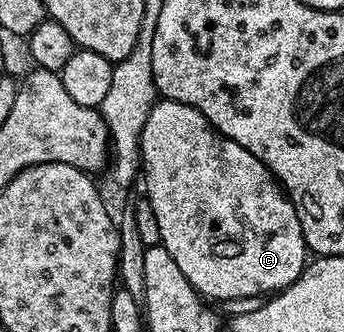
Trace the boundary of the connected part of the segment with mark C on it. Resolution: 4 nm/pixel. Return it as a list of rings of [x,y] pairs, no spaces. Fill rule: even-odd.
[[[160,98],[156,101],[151,107],[151,112],[145,117],[145,125],[140,133],[139,150],[141,152],[141,171],[143,175],[147,174],[145,197],[153,205],[157,226],[161,229],[160,244],[167,250],[169,257],[173,257],[173,261],[177,261],[181,273],[185,273],[185,281],[189,281],[189,285],[193,285],[193,289],[199,292],[204,300],[222,301],[233,297],[253,297],[254,295],[267,297],[272,293],[283,291],[289,285],[293,285],[293,281],[297,281],[297,277],[301,277],[304,267],[309,262],[309,252],[305,237],[301,233],[301,221],[297,217],[295,206],[291,204],[283,188],[275,182],[275,176],[267,170],[265,164],[256,155],[249,153],[249,149],[237,145],[237,141],[233,141],[220,131],[215,130],[196,107],[181,105],[172,99]]]

